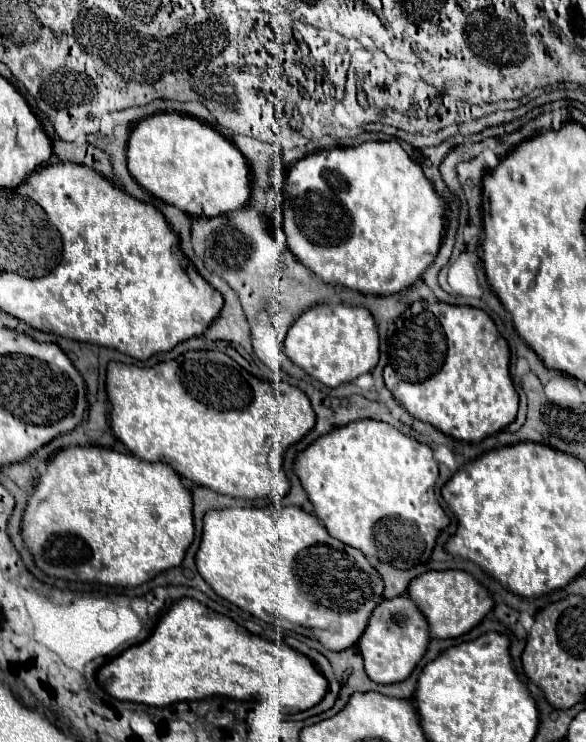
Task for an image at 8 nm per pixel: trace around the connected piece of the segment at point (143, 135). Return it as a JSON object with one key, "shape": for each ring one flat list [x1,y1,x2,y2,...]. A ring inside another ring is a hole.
{"shape":[[161,112,135,124,127,142,127,168,153,196,195,218,243,208,251,198,247,158,213,126,177,112]]}

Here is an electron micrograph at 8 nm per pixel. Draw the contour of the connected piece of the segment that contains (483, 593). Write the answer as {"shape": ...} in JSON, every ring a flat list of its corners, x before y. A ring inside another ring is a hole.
{"shape":[[465,570,425,572,413,580,413,586,409,586,407,594,427,614,433,638,457,638,457,636,467,634,485,618,485,614,491,612,495,604,489,590,483,588,483,584,479,584]]}

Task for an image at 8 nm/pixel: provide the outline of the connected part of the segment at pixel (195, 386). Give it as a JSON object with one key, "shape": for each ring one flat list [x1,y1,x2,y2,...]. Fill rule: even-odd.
{"shape":[[185,352,183,356,179,356,177,360,173,362,163,362,159,364,159,372,155,368,139,368,139,366,133,366,129,364,129,378,127,378,127,366,125,364,119,364,119,362,111,362,109,368,107,368,107,394,109,394,109,402,111,402,111,412,109,412,109,420,111,420,111,428,115,432,115,436,139,458,143,460,149,460,149,462,165,462,169,464,173,470,177,470,183,478,199,484,199,486,205,486,205,488,211,488,211,490,217,490,221,494,229,494,229,496,235,496,235,498,263,498,263,496,269,496,273,492,279,492,281,498,289,492,289,480,287,476,283,474,281,476,281,482,273,476,273,472,269,470,269,464,267,464,267,458,269,458,269,452,273,446,281,444,281,450,287,450,291,444,299,442,313,426,315,426,315,412,311,408,311,402,309,398,295,386,289,385,287,382,271,382,271,380,261,380,253,374,249,374,247,370,239,368,229,356,221,354,221,352]]}

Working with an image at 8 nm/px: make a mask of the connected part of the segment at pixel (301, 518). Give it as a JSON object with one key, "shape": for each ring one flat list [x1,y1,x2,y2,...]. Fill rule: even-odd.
{"shape":[[297,506,209,510,203,518,203,538,195,562,203,580,221,598,269,624,317,640,327,650,341,652,355,646,371,612,383,600,383,580,369,560,359,550,331,538,317,516]]}

